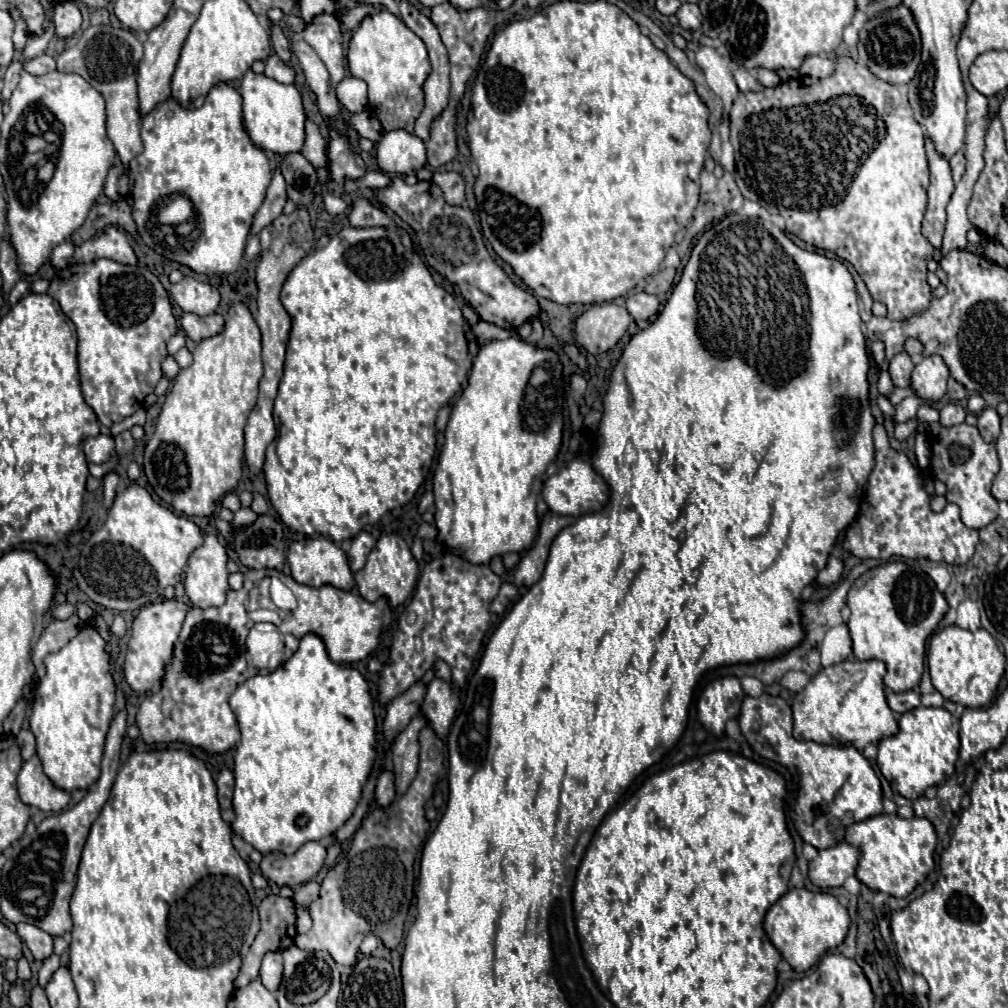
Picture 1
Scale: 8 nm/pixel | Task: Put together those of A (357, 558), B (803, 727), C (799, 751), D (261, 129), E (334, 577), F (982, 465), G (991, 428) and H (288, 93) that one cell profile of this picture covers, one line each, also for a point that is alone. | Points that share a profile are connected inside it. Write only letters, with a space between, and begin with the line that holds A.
A
B
C
D H
E
F
G

